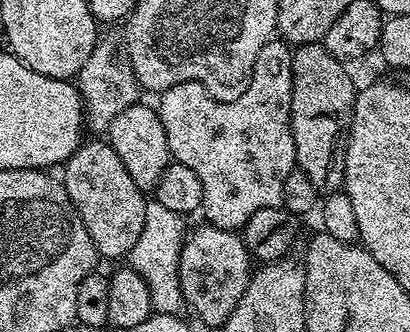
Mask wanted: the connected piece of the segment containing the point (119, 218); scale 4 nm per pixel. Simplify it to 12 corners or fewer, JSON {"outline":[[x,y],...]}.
{"outline":[[85,140],[62,184],[99,256],[122,259],[149,202],[118,151]]}

